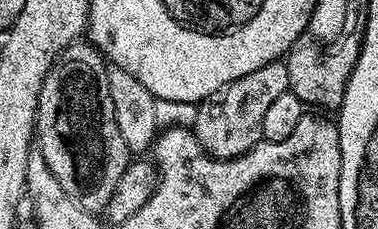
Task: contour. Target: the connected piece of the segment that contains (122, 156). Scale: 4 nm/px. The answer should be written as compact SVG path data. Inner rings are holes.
M90 42L67 47L49 70L39 95L37 150L49 162L53 178L87 212L102 213L121 174L125 174L129 153L121 130L113 118L113 98L109 98L108 65Z

